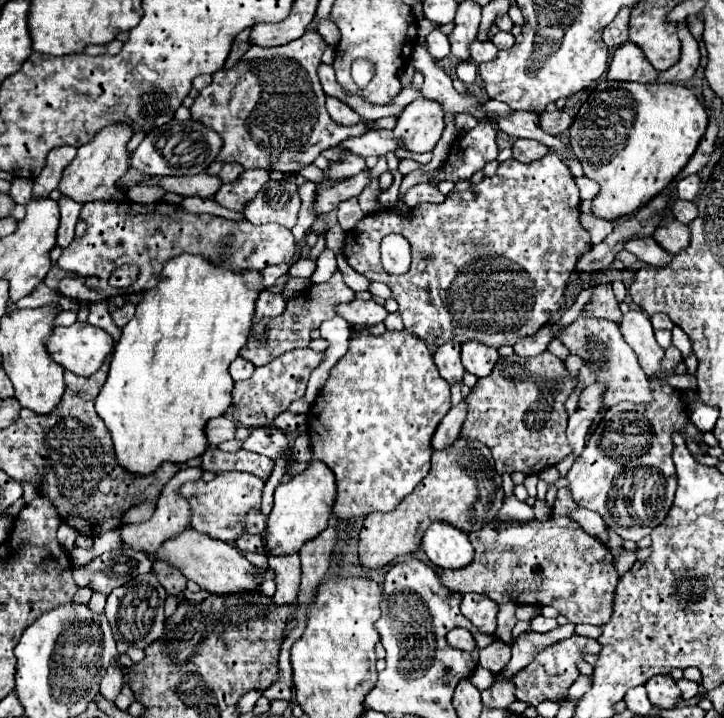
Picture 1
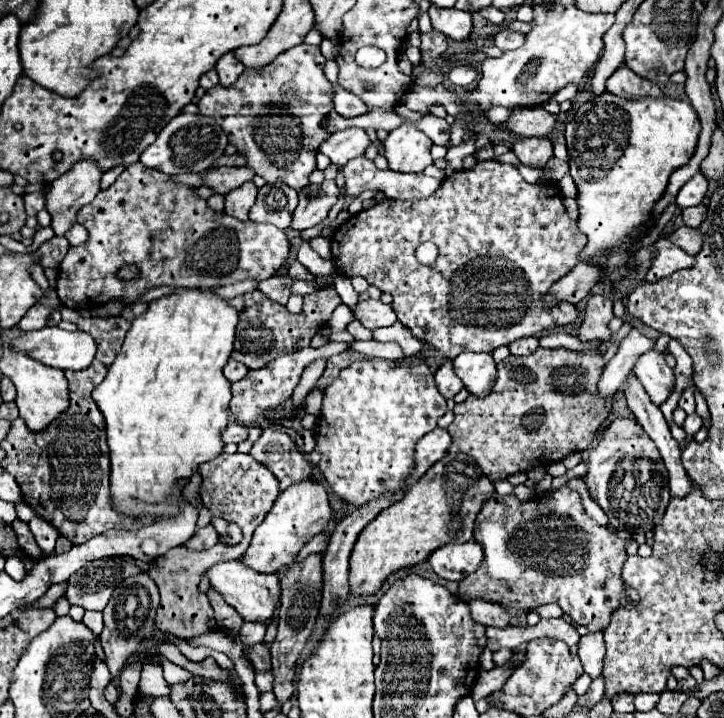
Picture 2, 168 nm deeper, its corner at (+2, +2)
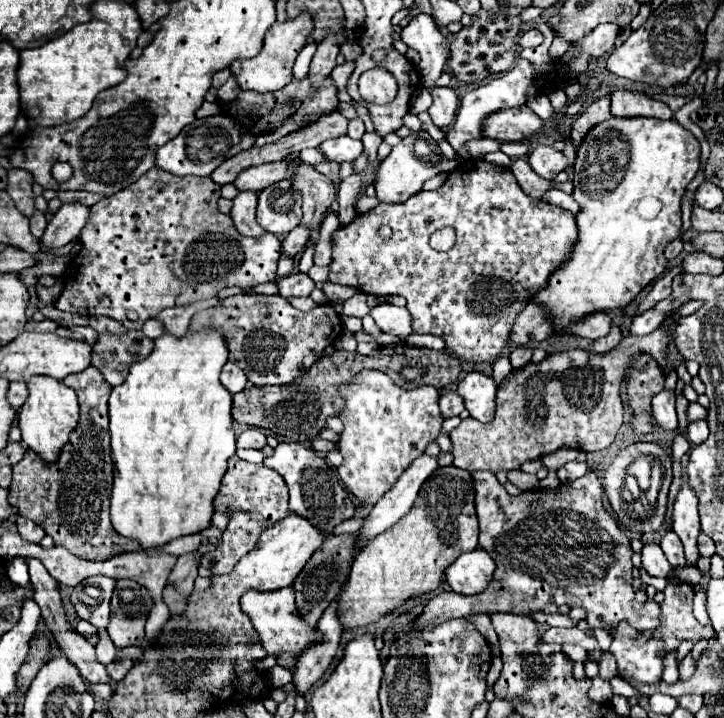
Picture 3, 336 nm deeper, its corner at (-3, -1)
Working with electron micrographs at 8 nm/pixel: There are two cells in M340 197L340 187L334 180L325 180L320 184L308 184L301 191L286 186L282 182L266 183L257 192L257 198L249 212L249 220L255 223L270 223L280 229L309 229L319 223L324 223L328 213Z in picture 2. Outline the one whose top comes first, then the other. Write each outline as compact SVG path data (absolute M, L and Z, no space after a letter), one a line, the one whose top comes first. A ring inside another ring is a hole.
M334 180L320 184L308 184L298 192L299 203L292 216L292 229L303 231L324 223L328 213L340 197L340 187Z
M282 182L266 183L258 189L256 201L249 212L249 220L288 229L298 203L298 192L294 188Z

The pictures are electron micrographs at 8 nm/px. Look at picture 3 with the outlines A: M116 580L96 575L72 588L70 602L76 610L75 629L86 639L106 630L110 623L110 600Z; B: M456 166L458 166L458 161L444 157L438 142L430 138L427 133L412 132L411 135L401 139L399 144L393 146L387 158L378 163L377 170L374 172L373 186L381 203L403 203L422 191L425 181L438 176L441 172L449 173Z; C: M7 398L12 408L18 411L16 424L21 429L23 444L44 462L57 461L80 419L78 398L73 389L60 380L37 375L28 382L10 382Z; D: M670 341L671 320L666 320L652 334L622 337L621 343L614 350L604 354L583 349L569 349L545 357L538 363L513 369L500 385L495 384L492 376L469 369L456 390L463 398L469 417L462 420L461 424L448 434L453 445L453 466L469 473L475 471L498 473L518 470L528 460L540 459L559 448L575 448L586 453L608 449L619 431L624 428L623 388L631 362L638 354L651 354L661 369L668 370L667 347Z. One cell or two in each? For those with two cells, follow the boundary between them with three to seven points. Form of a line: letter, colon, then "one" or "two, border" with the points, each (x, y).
A: two, border (77, 619), (86, 619), (100, 630)
B: one
C: two, border (26, 382), (27, 398), (18, 410)
D: two, border (498, 385), (495, 392), (495, 410), (491, 420), (482, 422), (472, 416), (469, 417)

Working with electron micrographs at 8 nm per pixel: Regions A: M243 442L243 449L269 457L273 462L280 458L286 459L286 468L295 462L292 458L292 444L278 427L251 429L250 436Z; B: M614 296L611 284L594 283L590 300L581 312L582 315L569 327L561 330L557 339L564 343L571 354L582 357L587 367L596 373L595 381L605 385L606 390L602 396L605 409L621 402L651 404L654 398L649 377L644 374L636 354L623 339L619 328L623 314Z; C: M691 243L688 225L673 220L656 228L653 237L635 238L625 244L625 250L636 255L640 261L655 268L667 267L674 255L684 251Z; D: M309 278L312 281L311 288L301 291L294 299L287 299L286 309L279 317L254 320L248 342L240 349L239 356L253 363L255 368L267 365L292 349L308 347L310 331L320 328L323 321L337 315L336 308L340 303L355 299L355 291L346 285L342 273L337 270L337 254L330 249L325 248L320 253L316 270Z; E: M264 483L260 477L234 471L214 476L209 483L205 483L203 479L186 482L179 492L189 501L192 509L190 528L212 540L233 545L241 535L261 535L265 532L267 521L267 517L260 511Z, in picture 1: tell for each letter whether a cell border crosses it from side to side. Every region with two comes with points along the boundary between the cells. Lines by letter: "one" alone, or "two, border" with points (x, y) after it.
A: one
B: two, border (582, 315), (606, 318), (618, 324)
C: two, border (653, 237), (664, 249), (673, 255)
D: two, border (337, 270), (327, 281), (312, 284)
E: two, border (259, 511), (255, 509), (250, 510), (243, 517), (245, 533)

